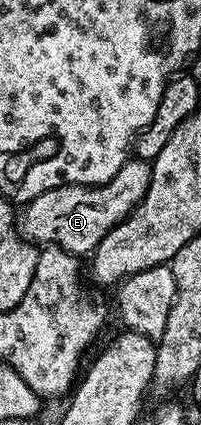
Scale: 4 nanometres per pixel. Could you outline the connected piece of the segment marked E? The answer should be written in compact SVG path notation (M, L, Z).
M129 158L117 174L104 184L88 186L70 184L53 190L45 190L37 198L33 198L22 209L17 220L17 228L26 239L39 246L64 248L74 256L86 257L95 251L95 247L122 220L131 215L133 209L145 198L147 187L151 181L151 165L146 160Z

